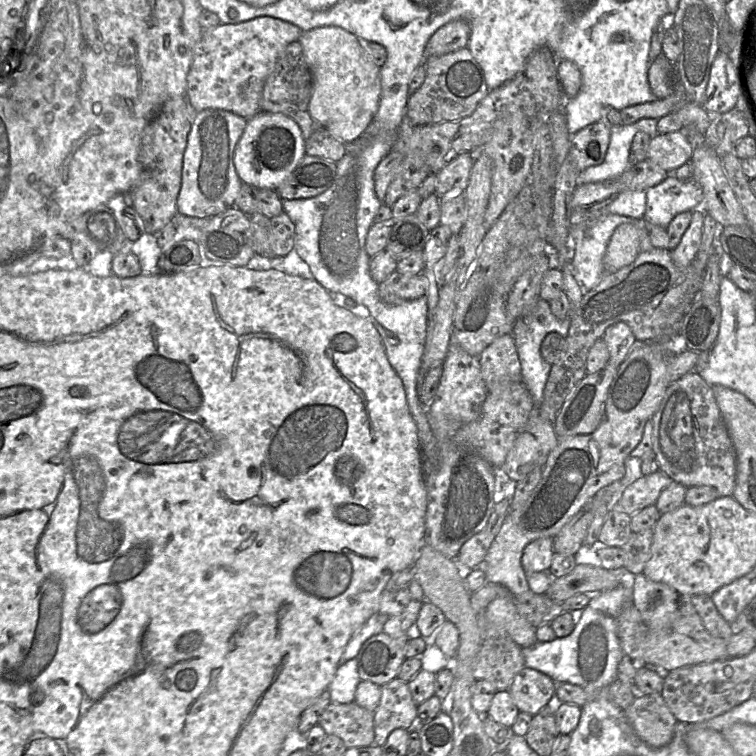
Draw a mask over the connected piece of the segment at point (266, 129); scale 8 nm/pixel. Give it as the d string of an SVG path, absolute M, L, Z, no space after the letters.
M261 111L248 120L234 153L234 166L242 183L276 190L306 155L299 125L281 113Z

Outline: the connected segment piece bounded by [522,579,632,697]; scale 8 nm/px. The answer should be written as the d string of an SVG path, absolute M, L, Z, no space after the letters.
M631 579L614 589L587 594L593 595L588 605L577 615L577 623L570 635L551 642L537 642L533 646L523 648L522 655L526 668L549 676L557 684L569 683L580 686L592 697L597 691L618 679L618 664L625 655L618 637L618 616L626 605L632 602Z

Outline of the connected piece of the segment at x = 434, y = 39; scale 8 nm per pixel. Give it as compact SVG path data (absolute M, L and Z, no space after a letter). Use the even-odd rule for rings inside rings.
M454 20L440 27L429 39L425 56L439 57L468 47L471 28L465 20Z

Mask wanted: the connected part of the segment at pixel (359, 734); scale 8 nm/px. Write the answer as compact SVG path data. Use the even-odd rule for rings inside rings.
M330 703L321 714L318 725L327 735L342 739L347 748L374 745L374 711L357 703Z

